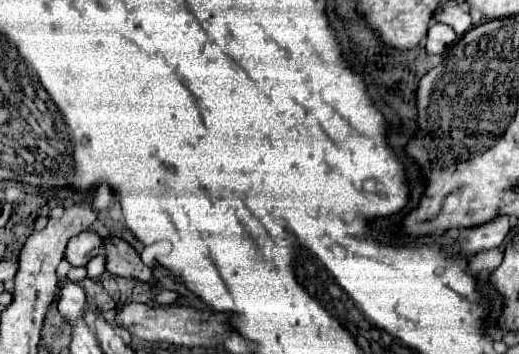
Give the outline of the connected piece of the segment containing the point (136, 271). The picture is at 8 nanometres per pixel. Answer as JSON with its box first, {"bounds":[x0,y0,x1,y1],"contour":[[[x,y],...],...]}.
{"bounds":[104,237,156,287],"contour":[[[114,237],[114,239],[104,239],[104,247],[106,247],[106,255],[108,255],[106,269],[112,275],[140,279],[140,281],[156,287],[156,279],[152,275],[152,269],[146,263],[142,263],[138,251],[130,243]]]}

